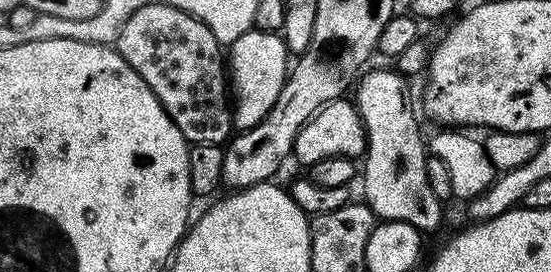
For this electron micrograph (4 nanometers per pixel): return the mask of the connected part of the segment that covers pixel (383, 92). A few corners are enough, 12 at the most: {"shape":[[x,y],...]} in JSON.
{"shape":[[407,78],[356,85],[364,201],[382,221],[437,227],[428,149]]}

